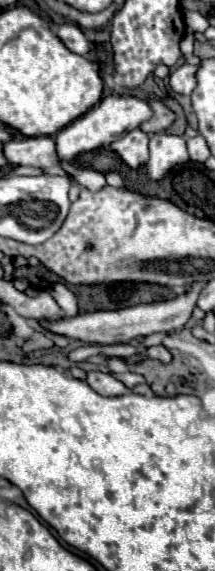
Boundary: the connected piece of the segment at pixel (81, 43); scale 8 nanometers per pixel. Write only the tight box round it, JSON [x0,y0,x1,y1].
[57,24,91,56]

